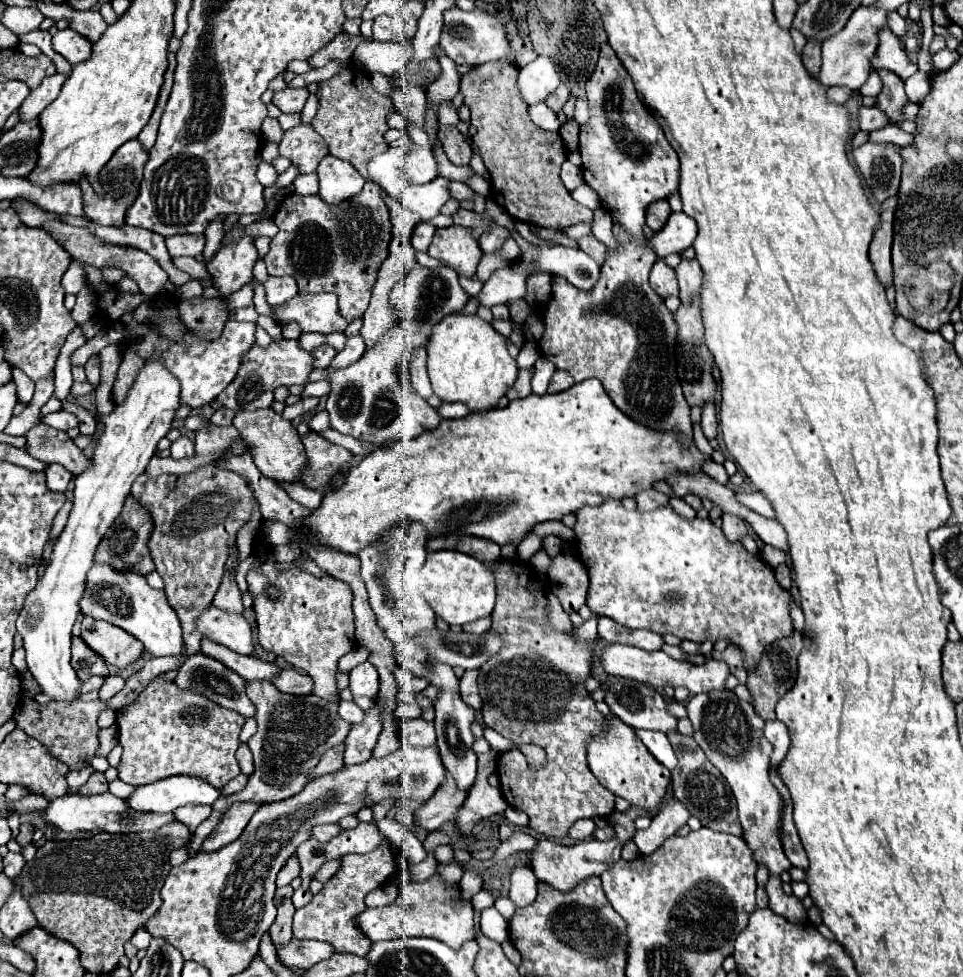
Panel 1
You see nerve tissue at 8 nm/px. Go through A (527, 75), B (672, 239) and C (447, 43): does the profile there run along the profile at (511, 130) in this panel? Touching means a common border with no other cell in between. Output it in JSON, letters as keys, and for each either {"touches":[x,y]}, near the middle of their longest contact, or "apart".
{"A":{"touches":[520,91]},"B":"apart","C":{"touches":[484,63]}}

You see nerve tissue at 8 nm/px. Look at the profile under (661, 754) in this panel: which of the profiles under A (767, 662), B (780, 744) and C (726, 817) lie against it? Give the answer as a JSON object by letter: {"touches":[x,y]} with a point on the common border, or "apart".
{"A":"apart","B":"apart","C":{"touches":[673,751]}}

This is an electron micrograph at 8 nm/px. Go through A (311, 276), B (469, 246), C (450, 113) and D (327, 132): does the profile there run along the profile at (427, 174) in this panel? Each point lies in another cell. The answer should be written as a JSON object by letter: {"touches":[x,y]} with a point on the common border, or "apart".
{"A":{"touches":[375,182]},"B":"apart","C":"apart","D":{"touches":[370,160]}}

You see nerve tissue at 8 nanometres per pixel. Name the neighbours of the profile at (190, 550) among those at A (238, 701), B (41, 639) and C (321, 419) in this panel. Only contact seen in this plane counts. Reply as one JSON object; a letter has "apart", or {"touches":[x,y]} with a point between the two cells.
{"A":{"touches":[191,654]},"B":{"touches":[134,480]},"C":"apart"}

